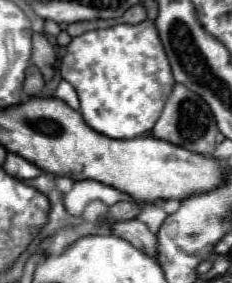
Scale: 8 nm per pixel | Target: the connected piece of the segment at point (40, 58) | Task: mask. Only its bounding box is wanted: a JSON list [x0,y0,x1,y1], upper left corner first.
[32,32,56,82]

